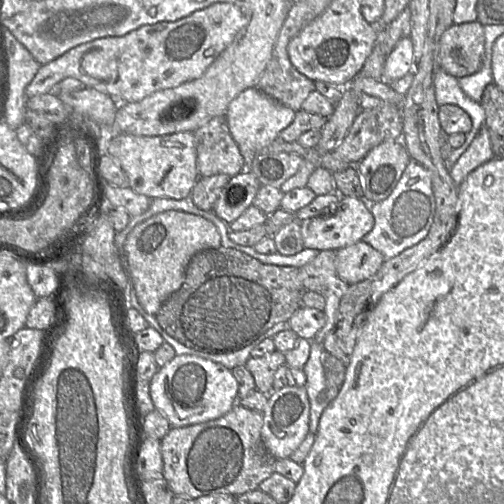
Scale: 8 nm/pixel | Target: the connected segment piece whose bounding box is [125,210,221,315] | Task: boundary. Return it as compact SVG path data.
M183 211L161 212L135 226L125 241L133 286L141 306L156 315L162 304L178 291L190 259L198 252L221 247L221 236L209 220Z

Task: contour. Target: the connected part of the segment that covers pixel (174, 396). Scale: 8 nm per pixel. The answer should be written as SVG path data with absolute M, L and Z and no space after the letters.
M176 355L159 368L150 381L154 406L172 427L185 427L218 419L239 401L239 385L232 370L220 363L192 355Z

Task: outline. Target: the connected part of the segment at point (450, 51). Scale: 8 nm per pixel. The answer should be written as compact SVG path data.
M478 21L452 24L440 40L439 64L456 78L476 73L483 64L485 35Z

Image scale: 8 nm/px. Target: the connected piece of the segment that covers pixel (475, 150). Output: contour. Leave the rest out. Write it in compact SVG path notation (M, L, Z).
M486 125L482 126L468 149L449 168L451 178L459 186L467 175L480 165L493 159L490 134Z

